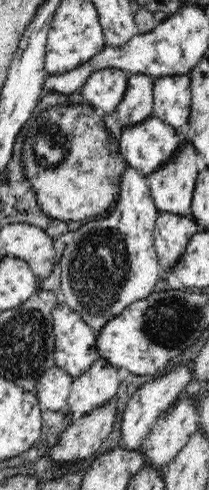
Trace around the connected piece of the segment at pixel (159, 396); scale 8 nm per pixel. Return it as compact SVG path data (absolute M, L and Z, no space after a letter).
M190 360L183 362L163 377L156 380L148 380L133 393L122 416L120 425L121 436L118 441L120 449L131 451L140 448L156 419L162 413L168 411L177 399L182 396L182 389L192 379L192 364L193 362L190 362Z

